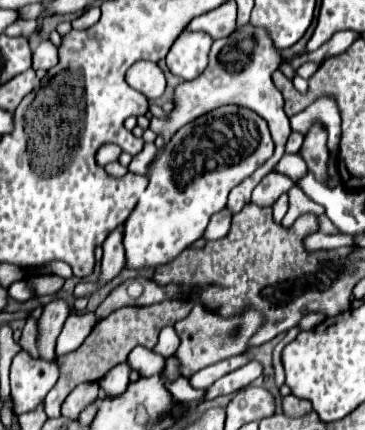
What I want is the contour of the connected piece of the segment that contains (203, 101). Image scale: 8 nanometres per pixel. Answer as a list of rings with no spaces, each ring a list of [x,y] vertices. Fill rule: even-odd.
[[[252,24],[238,26],[234,34],[214,40],[210,48],[210,64],[206,66],[206,70],[198,78],[186,80],[174,88],[174,98],[172,98],[174,110],[168,112],[164,118],[151,118],[149,128],[154,130],[158,136],[162,136],[166,144],[178,132],[178,128],[186,126],[188,122],[196,120],[198,116],[218,106],[226,106],[226,104],[244,106],[244,108],[254,110],[268,122],[272,140],[276,144],[274,156],[268,160],[268,164],[276,166],[278,160],[284,156],[284,144],[292,132],[290,120],[284,114],[282,94],[272,82],[272,72],[276,72],[284,62],[288,60],[284,60],[280,50],[272,46],[270,36],[266,34],[266,30],[262,30],[262,26],[260,28]]]

